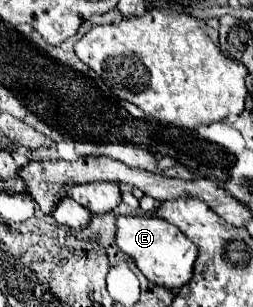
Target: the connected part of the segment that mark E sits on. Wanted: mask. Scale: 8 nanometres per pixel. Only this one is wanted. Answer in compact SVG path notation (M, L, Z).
M117 215L117 247L127 253L143 275L165 289L183 287L193 275L197 245L189 241L175 225L155 215Z

